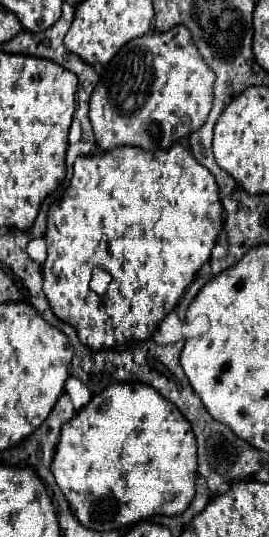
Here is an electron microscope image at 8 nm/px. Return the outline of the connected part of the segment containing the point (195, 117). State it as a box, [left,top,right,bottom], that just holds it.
[90,25,214,151]

